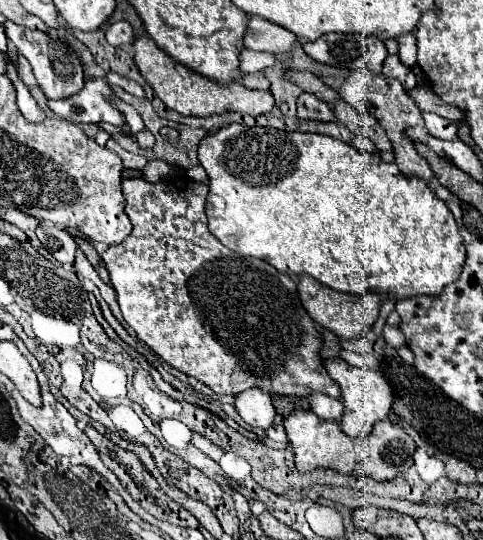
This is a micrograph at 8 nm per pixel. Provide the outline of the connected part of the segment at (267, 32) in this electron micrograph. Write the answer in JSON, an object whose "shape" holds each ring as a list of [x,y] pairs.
{"shape":[[[250,17],[244,45],[254,51],[284,53],[284,51],[292,51],[298,41],[300,39],[296,37],[296,33],[288,31],[286,27],[268,23],[266,19],[260,17]]]}

